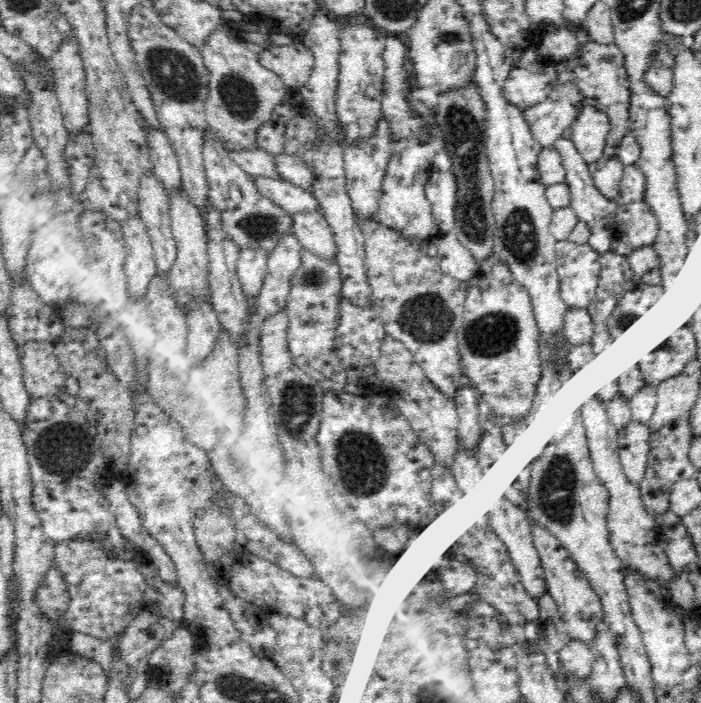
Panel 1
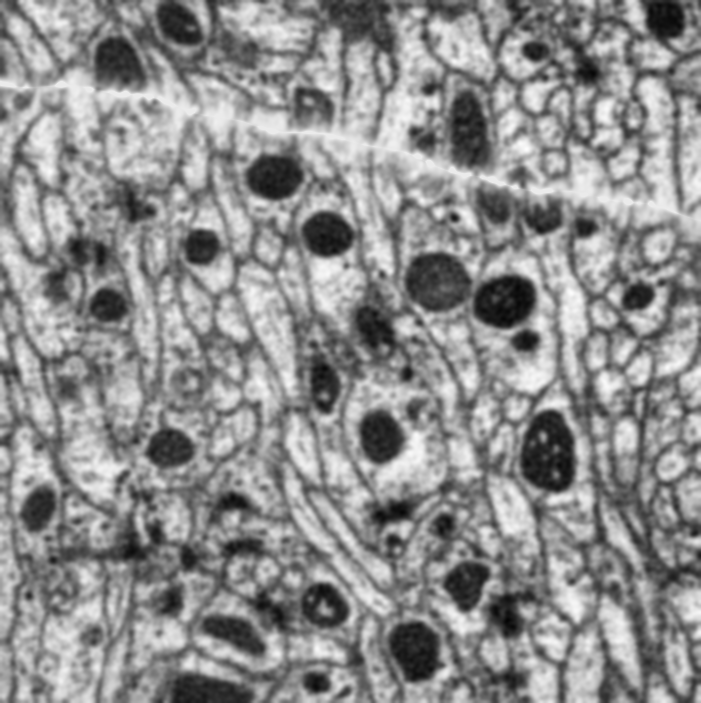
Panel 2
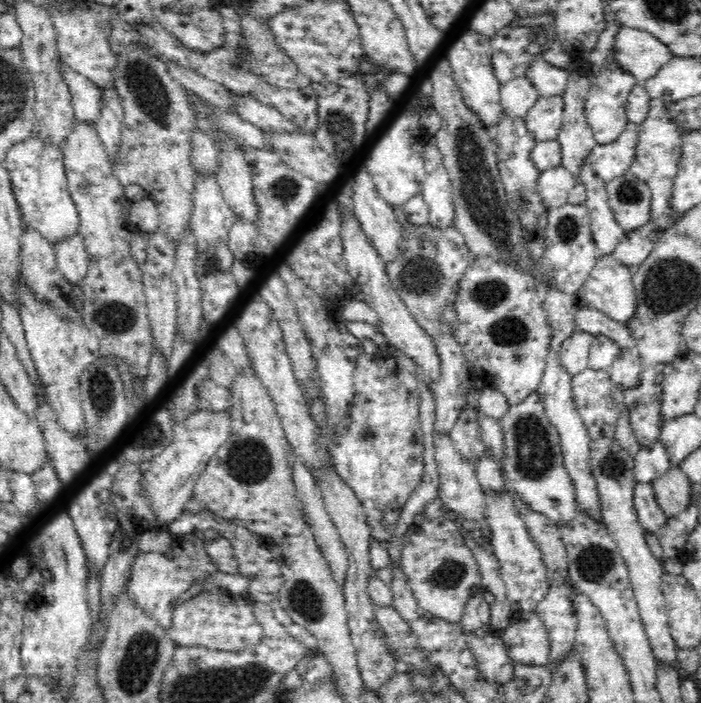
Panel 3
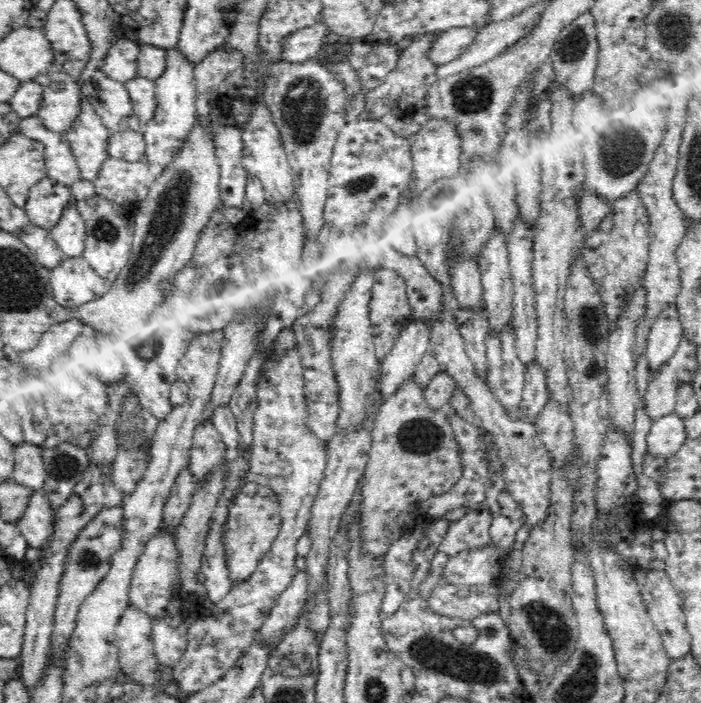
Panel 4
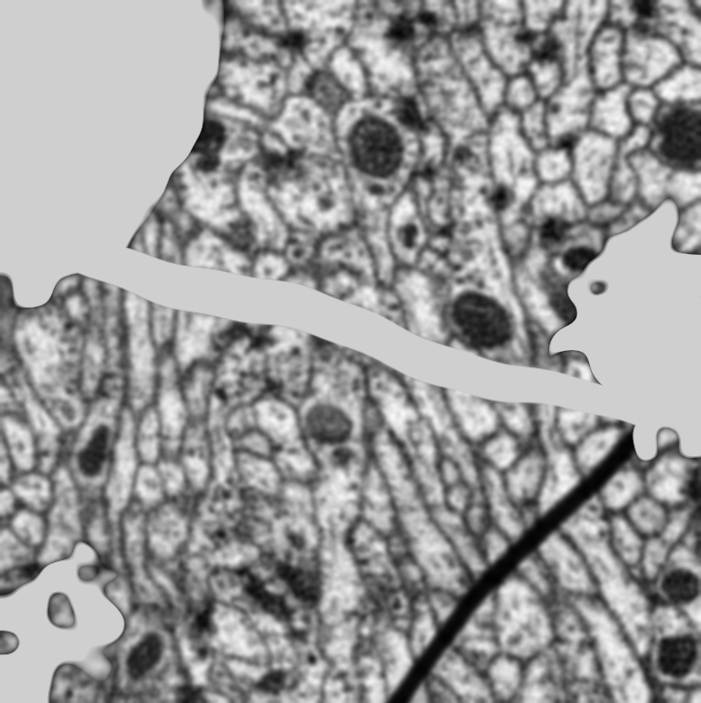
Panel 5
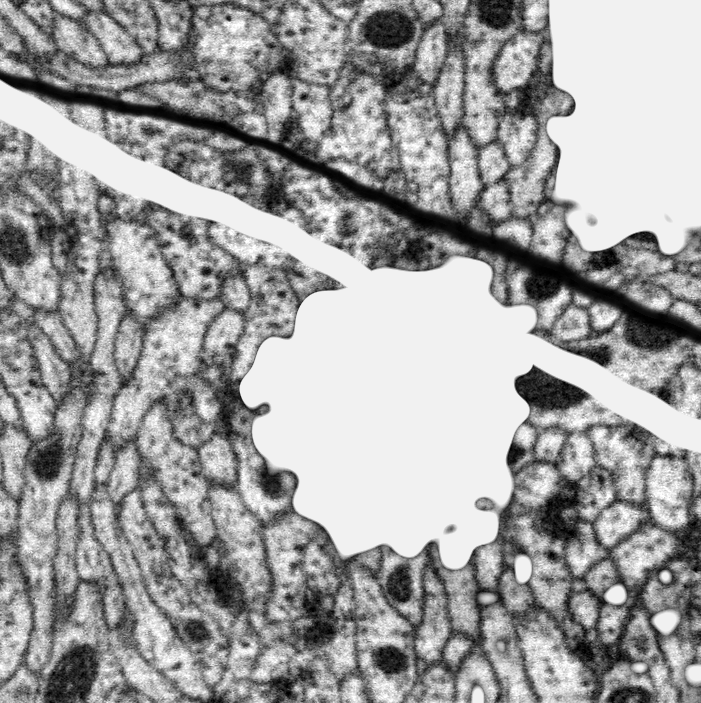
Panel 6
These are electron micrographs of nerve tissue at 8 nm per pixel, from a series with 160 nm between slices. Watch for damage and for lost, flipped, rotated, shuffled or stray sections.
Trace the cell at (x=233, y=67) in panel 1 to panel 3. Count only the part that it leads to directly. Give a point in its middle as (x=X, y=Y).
(x=323, y=39)

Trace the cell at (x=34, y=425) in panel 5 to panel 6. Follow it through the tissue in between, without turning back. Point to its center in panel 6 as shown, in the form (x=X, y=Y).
(x=14, y=443)

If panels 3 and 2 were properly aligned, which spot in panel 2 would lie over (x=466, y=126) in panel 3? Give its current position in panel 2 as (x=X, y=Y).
(x=470, y=137)

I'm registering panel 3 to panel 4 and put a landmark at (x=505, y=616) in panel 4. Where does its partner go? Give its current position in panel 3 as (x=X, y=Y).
(x=177, y=647)

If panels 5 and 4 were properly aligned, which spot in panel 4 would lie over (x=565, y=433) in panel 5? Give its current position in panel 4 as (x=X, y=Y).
(x=124, y=387)

